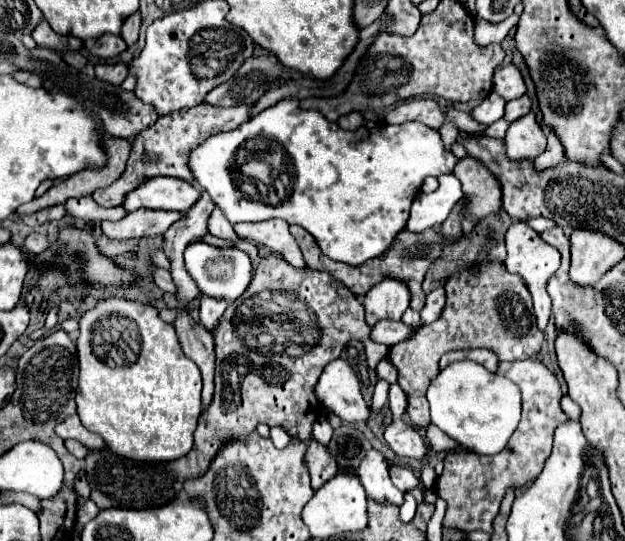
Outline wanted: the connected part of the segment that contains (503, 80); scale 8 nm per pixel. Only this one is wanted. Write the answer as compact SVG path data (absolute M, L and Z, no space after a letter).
M509 63L505 69L495 73L493 91L499 93L505 101L511 101L511 99L525 95L527 87L525 87L525 81L521 77L521 71L513 63Z

